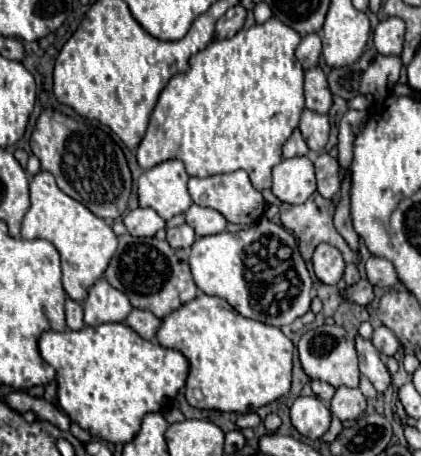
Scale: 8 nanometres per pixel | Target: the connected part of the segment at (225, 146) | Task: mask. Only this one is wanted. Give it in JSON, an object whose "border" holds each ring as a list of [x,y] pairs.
{"border":[[[272,17],[264,25],[240,29],[232,39],[212,41],[206,49],[192,55],[188,61],[190,69],[174,75],[154,105],[154,117],[150,115],[146,135],[136,147],[138,165],[150,169],[168,159],[180,159],[192,177],[210,177],[244,169],[256,191],[268,189],[272,185],[270,171],[282,161],[282,145],[298,127],[300,111],[304,109],[304,69],[294,55],[298,43],[300,35]]]}

